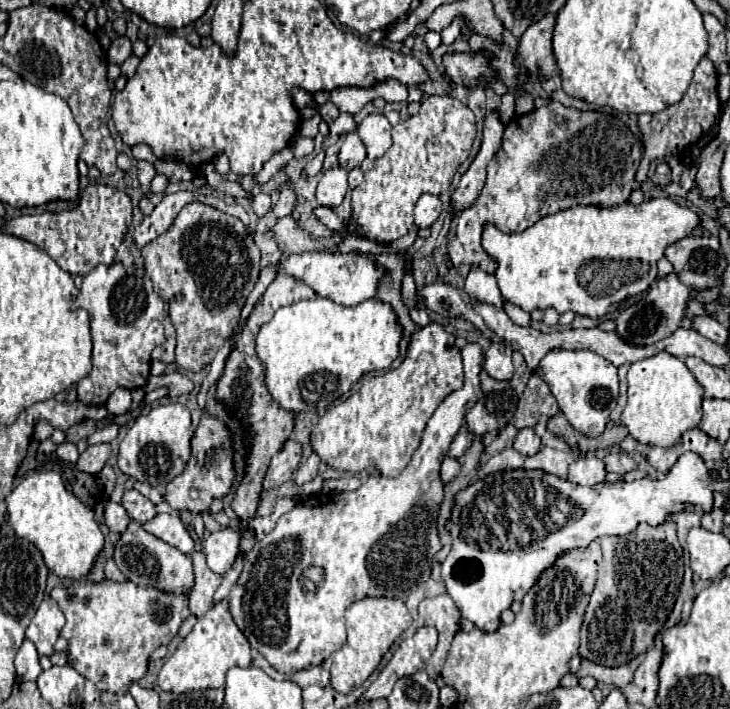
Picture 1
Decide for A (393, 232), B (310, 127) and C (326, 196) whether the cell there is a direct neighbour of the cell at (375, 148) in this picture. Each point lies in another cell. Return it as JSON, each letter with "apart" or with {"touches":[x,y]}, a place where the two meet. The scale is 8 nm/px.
{"A":{"touches":[389,146]},"B":"apart","C":"apart"}

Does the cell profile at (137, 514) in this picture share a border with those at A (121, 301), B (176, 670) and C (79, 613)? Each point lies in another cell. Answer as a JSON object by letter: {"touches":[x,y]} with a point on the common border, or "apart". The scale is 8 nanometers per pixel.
{"A":"apart","B":"apart","C":"apart"}

